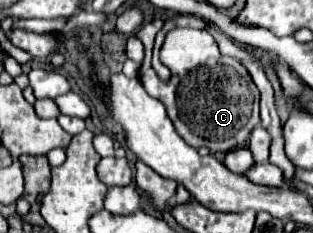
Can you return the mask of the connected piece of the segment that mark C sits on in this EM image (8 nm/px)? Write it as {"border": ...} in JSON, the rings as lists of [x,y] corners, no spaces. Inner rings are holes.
{"border":[[[162,19],[144,23],[136,37],[144,43],[144,65],[140,69],[140,79],[148,95],[160,99],[166,105],[168,117],[172,119],[178,135],[188,143],[198,147],[208,147],[212,153],[230,151],[242,147],[250,131],[260,123],[258,103],[260,91],[254,85],[246,67],[234,59],[220,53],[218,45],[212,43],[214,37],[204,29],[172,29],[160,49],[160,61],[172,71],[168,83],[158,81],[154,69],[150,67],[154,37],[162,27]],[[188,75],[188,77],[186,77]],[[246,95],[246,103],[244,103]]]}

